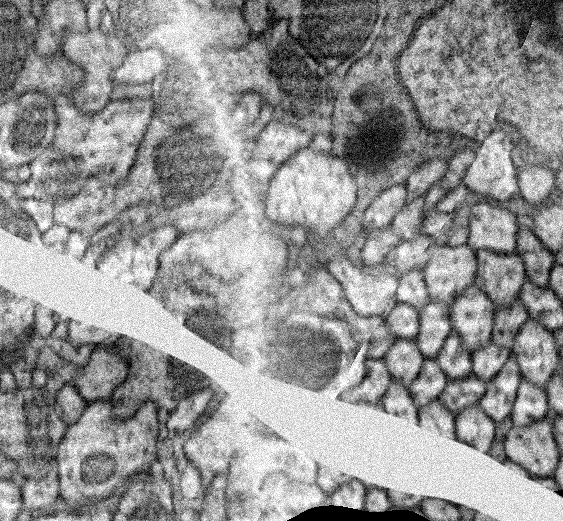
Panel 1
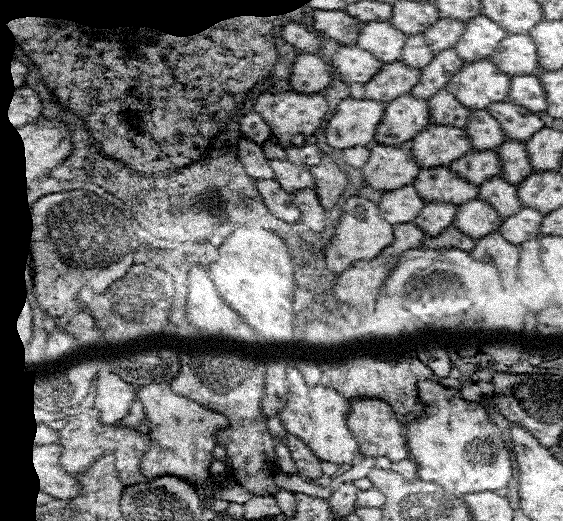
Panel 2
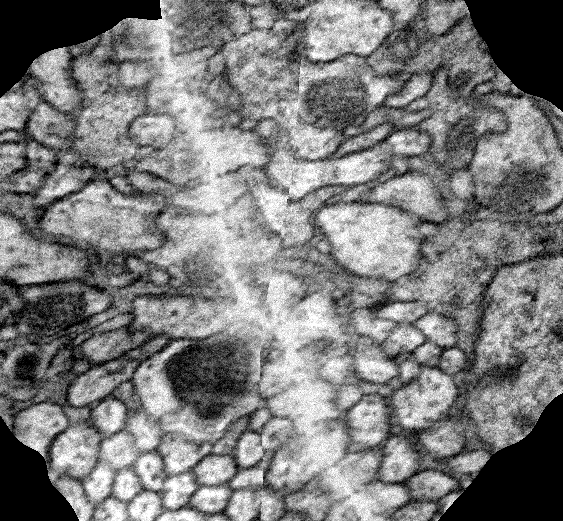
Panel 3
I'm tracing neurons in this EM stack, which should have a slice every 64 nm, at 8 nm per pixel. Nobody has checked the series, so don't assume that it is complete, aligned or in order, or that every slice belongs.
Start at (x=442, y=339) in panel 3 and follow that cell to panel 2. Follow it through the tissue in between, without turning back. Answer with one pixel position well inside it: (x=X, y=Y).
(x=256, y=165)

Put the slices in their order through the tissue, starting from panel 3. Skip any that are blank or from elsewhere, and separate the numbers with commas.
3, 2, 1

